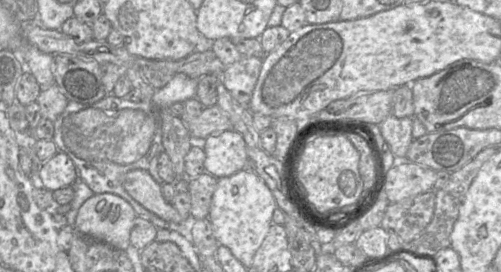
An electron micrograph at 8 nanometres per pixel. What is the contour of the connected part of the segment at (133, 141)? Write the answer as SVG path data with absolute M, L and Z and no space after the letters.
M183 73L175 74L164 87L155 90L150 102L133 102L125 98L116 97L113 93L107 94L93 104L81 104L75 101L68 102L65 110L54 121L54 136L52 139L58 148L58 152L67 154L74 162L79 176L72 184L74 198L70 203L71 208L66 214L67 225L74 226L81 205L94 194L113 193L126 200L138 216L150 221L157 228L176 231L190 237L191 220L182 220L182 222L174 223L159 218L127 193L123 187L123 176L131 170L143 169L148 171L159 185L163 185L164 181L158 173L159 156L165 151L162 143L160 109L168 108L175 102L185 102L188 99L196 98L198 80Z

